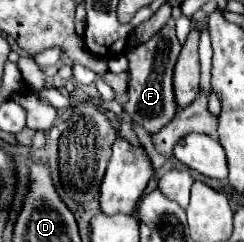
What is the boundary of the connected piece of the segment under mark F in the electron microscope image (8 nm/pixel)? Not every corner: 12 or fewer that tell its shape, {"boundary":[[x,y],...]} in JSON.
{"boundary":[[174,18],[126,54],[128,118],[160,132],[176,114]]}

